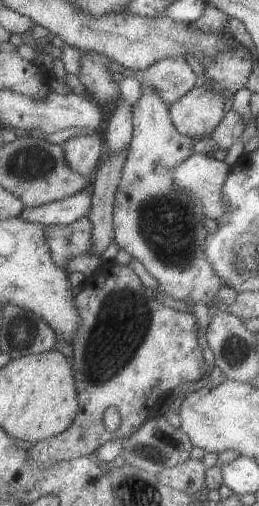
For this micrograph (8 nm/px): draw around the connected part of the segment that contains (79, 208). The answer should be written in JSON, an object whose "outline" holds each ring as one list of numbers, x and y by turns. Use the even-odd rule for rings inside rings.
{"outline":[[88,186,62,201,35,207,25,206,19,218,42,226,70,224,80,217,88,216,91,207,90,199,92,194]]}

